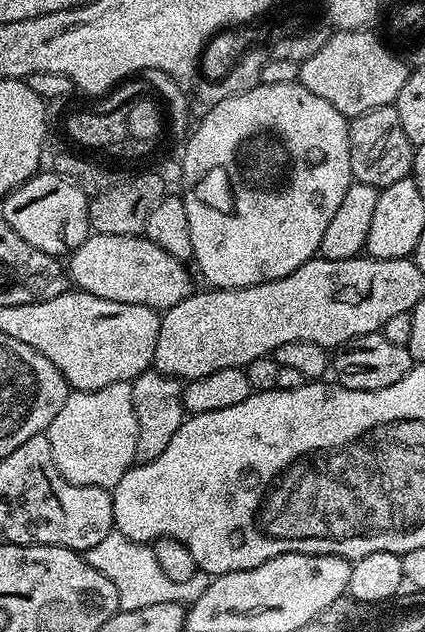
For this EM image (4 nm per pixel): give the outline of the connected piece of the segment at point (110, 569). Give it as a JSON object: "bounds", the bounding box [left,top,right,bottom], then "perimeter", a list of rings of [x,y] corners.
{"bounds":[83,529,211,611],"perimeter":[[[116,529],[109,531],[103,541],[91,545],[91,549],[83,554],[91,569],[99,569],[99,573],[103,573],[103,577],[115,585],[117,606],[122,611],[144,609],[147,605],[163,605],[163,601],[188,605],[203,597],[203,589],[207,589],[211,578],[206,571],[199,569],[195,577],[190,577],[187,581],[170,581],[163,573],[150,544],[131,541],[131,537]]]}

